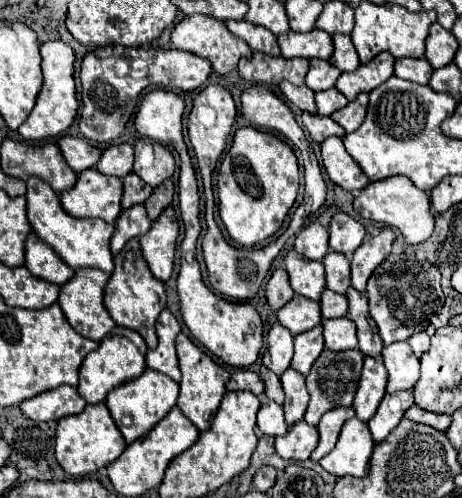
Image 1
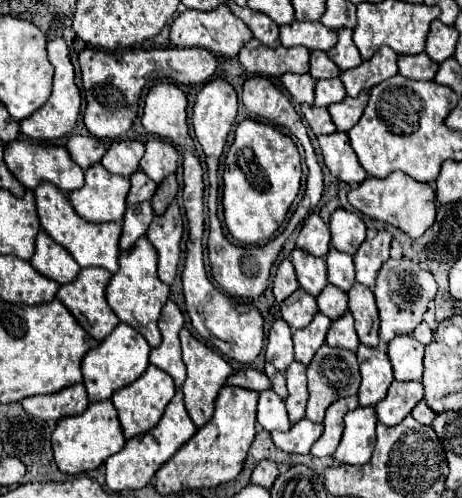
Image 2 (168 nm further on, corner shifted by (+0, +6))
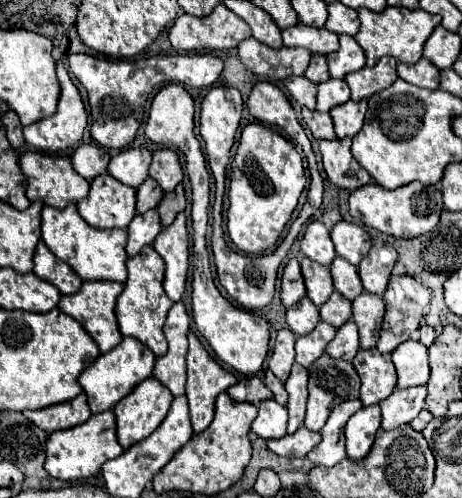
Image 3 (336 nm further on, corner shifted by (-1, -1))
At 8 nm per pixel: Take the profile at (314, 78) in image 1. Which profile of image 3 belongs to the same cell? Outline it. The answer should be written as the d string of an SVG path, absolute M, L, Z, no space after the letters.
M312 55L312 61L304 73L312 83L324 83L326 79L330 79L330 73L328 73L328 63L326 63L326 57L324 55Z

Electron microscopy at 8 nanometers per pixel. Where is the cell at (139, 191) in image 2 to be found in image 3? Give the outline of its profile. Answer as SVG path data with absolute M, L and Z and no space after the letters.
M148 177L148 179L136 189L136 199L138 199L136 209L138 209L138 213L146 213L146 211L158 207L158 203L162 201L162 195L164 195L162 187L158 187L158 183Z

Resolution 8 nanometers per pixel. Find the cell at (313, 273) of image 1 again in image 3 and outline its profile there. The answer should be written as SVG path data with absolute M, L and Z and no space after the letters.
M302 259L300 265L302 265L304 283L306 283L306 295L310 297L312 303L316 303L316 307L320 307L322 303L326 303L326 299L334 291L330 269L310 259Z

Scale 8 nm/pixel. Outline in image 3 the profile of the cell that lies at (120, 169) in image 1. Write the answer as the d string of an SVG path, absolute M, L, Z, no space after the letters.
M124 149L122 153L114 155L108 173L114 179L120 179L120 183L138 187L148 177L150 167L150 151L148 149Z

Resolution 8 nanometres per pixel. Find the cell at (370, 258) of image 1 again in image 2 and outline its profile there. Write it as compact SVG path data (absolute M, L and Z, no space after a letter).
M379 230L375 238L365 240L359 250L355 252L355 276L359 284L365 284L369 288L375 286L375 276L381 268L381 264L389 258L389 244L391 244L391 232Z

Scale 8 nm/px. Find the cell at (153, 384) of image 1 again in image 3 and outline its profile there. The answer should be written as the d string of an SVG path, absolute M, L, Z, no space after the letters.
M154 377L142 381L130 395L116 403L116 435L122 449L130 449L132 445L146 439L166 417L172 393L166 391L162 383Z

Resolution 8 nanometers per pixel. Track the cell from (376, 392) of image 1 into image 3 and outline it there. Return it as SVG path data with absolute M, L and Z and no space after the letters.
M360 349L352 361L358 377L360 377L360 401L368 405L376 405L386 399L396 387L396 371L394 363L384 357L376 349Z

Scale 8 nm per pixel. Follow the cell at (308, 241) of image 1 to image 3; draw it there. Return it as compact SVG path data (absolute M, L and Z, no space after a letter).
M312 221L308 225L302 237L302 251L308 259L322 263L322 265L330 265L332 259L336 257L334 243L330 239L330 231L320 221Z

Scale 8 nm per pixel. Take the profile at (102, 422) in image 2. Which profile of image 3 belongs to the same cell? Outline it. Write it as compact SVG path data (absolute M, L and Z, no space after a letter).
M104 411L72 429L54 431L46 441L44 469L60 481L82 481L96 475L106 461L122 455L122 451L124 449L116 439L116 417L112 411Z

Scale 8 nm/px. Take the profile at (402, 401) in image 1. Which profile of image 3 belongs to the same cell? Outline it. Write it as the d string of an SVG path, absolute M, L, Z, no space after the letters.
M396 387L390 397L386 397L382 407L382 429L396 429L404 423L410 423L422 409L426 399L426 387Z

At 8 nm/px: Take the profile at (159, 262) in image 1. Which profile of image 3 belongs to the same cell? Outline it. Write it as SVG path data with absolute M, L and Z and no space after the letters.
M180 213L170 227L164 227L154 249L166 263L164 289L172 301L180 301L188 279L188 229L186 215Z

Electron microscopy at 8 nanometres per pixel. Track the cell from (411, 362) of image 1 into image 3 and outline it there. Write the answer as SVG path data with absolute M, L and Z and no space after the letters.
M404 341L392 351L392 363L398 373L398 387L426 385L430 377L428 349L420 341Z

